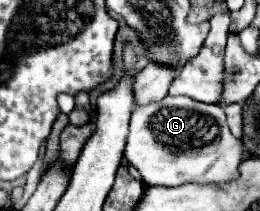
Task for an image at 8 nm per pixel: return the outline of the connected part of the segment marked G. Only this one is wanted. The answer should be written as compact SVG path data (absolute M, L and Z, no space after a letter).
M166 96L162 102L152 106L134 108L124 158L128 164L138 168L144 184L148 186L180 186L184 182L222 184L238 178L238 166L244 160L244 144L230 132L222 106L200 104L188 96Z

